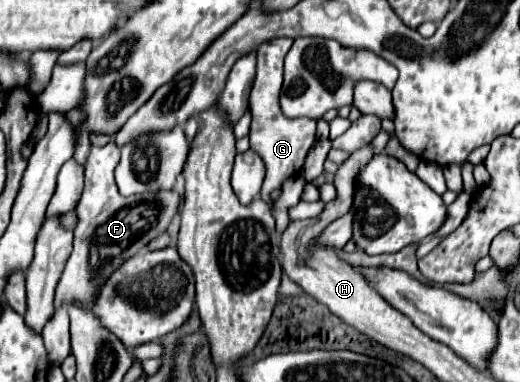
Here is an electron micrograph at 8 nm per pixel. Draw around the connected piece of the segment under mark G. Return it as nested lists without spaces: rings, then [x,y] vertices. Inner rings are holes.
[[[276,38],[270,42],[260,44],[258,48],[258,64],[256,64],[256,80],[252,84],[250,92],[250,114],[252,114],[252,124],[250,124],[250,148],[260,154],[264,166],[266,166],[266,178],[262,184],[262,198],[268,206],[274,208],[274,200],[270,198],[270,192],[282,186],[288,176],[298,174],[308,150],[314,146],[316,138],[316,120],[310,118],[286,118],[280,112],[280,88],[282,88],[282,62],[286,52],[290,50],[292,40],[290,38]]]

